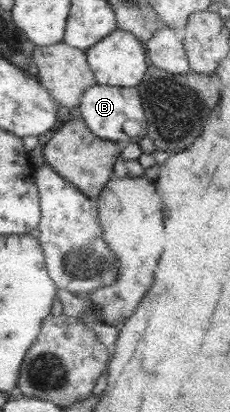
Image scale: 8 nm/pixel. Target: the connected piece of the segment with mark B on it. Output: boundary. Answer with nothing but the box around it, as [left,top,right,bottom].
[80,84,149,145]

